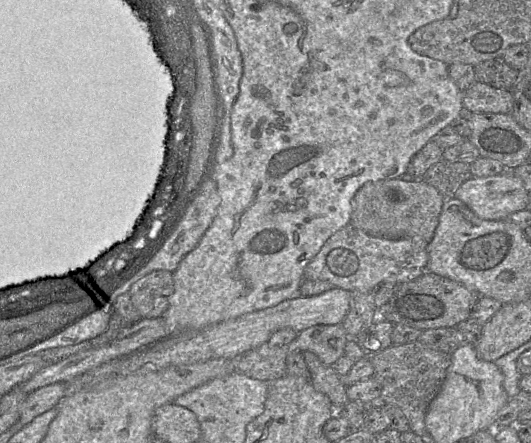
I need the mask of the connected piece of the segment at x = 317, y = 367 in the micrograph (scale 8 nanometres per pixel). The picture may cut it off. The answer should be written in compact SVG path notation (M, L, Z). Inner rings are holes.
M310 351L303 352L303 358L315 390L325 394L336 410L342 408L348 401L347 386L342 377Z

